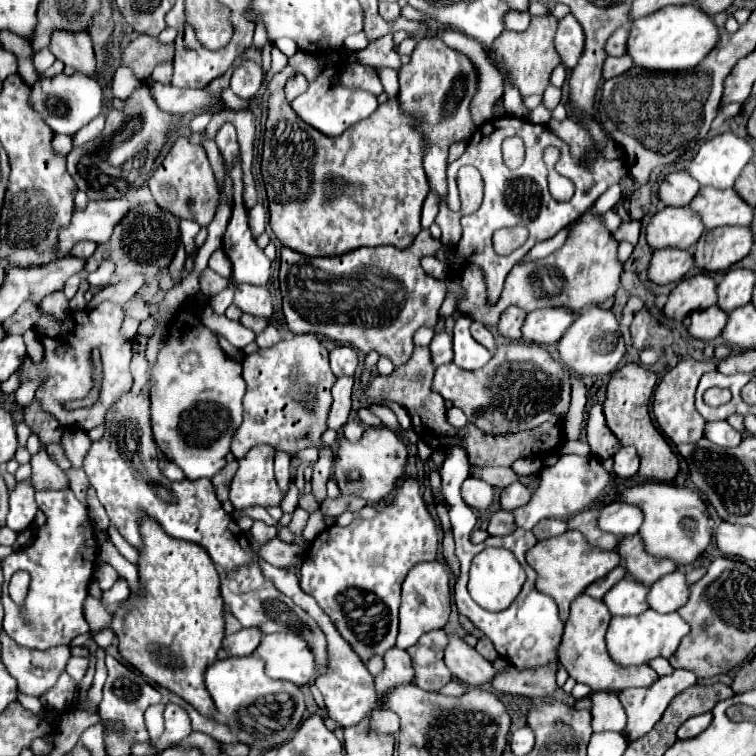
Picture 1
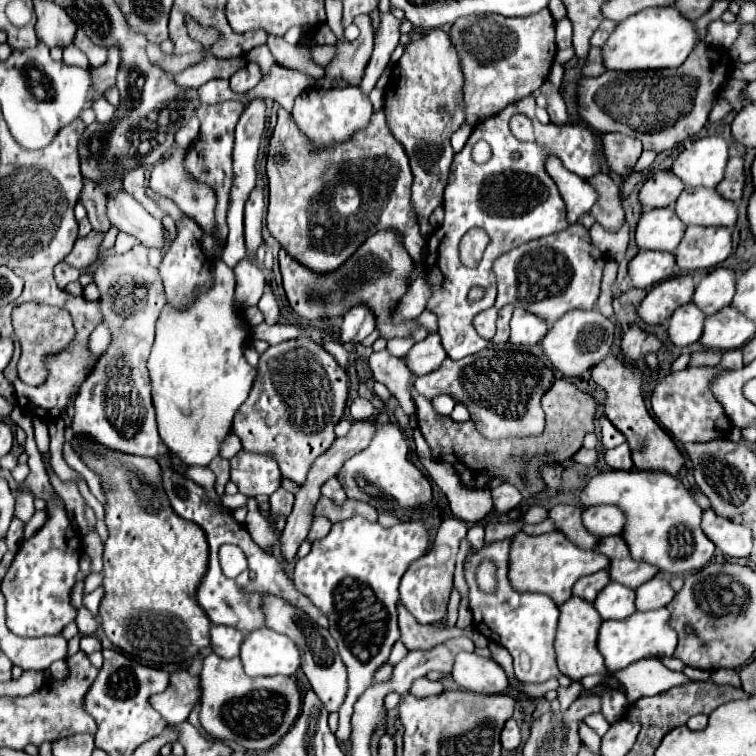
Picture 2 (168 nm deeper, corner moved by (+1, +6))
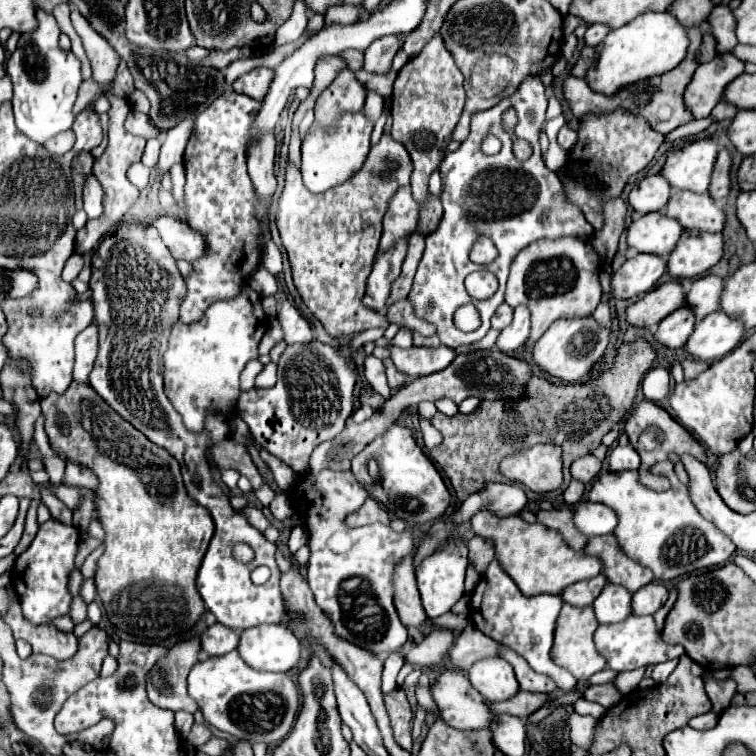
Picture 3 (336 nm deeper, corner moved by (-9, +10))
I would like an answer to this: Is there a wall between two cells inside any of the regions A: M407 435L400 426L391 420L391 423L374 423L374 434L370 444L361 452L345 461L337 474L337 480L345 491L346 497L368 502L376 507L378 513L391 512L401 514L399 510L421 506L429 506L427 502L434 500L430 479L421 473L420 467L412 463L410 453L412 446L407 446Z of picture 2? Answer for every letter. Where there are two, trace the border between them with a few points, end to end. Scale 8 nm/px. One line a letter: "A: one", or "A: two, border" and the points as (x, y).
A: one

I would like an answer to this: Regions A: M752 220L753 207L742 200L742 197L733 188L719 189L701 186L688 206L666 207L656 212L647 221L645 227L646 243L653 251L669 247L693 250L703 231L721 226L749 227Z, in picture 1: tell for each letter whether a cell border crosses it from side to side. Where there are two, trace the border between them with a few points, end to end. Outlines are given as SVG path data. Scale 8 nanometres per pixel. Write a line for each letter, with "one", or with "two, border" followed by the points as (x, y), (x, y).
A: two, border (688, 207), (697, 213), (706, 229)

